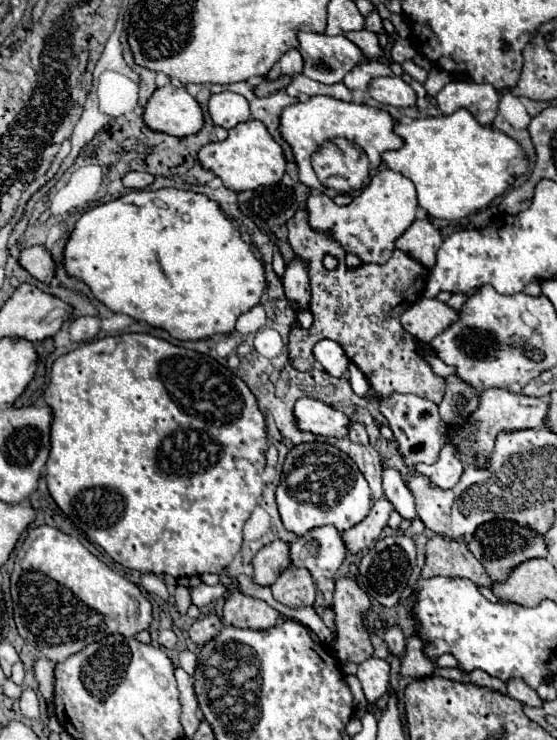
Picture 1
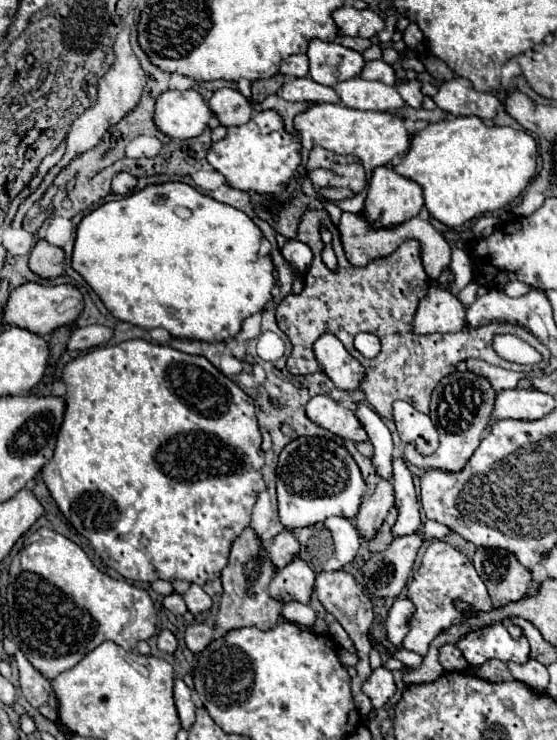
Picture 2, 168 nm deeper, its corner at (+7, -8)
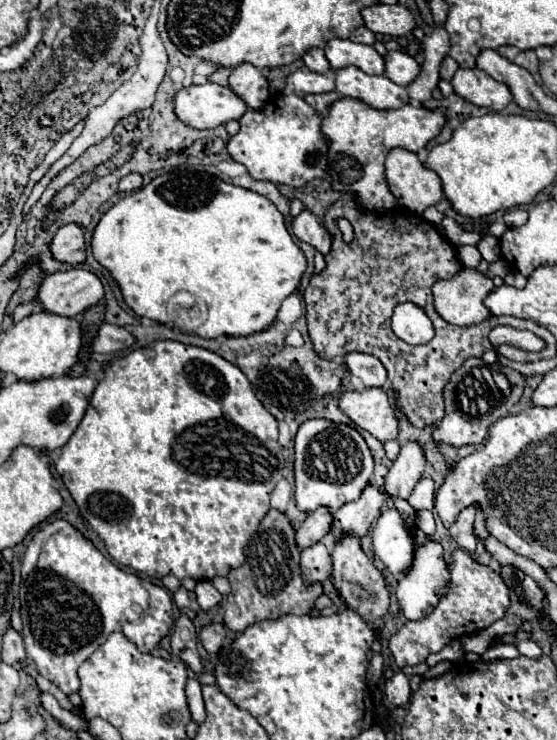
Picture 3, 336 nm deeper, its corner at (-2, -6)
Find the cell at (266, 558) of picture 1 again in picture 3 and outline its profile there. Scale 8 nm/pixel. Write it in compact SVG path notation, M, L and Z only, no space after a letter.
M315 510L311 514L307 514L305 522L297 528L295 532L295 542L299 550L305 550L313 544L317 544L329 530L331 526L331 512L329 510Z

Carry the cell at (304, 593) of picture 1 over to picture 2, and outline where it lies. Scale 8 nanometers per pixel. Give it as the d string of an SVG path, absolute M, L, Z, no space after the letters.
M294 558L286 568L280 568L274 574L268 592L276 600L284 602L296 600L308 604L310 594L314 590L314 580L316 580L314 570L302 558Z

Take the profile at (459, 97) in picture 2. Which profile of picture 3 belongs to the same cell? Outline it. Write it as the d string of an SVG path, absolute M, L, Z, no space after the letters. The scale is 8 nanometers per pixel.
M459 68L451 84L457 96L479 108L489 108L493 112L503 112L505 106L513 100L505 84L493 80L487 72L479 68L471 68L471 70Z

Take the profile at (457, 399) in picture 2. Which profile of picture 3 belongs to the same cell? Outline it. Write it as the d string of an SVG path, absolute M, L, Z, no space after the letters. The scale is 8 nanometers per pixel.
M469 358L459 370L453 372L443 388L445 398L445 418L433 430L433 440L439 444L449 444L461 448L467 444L481 444L487 436L487 428L507 416L511 408L519 402L523 394L525 378L515 374L515 370L501 364L485 364L481 358Z

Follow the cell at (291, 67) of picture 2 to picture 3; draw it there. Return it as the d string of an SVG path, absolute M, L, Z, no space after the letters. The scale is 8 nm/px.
M311 48L303 54L303 62L305 66L311 70L311 72L319 72L319 74L327 74L331 68L329 68L329 62L323 54L321 48Z

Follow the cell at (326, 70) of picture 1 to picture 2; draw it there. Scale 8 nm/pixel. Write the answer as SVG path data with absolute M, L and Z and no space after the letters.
M322 40L310 42L308 58L310 58L310 78L324 86L334 86L336 82L360 76L366 64L360 52L344 48L338 42L322 42Z

